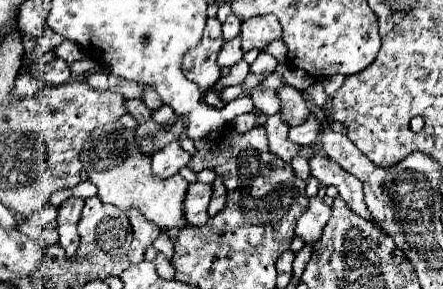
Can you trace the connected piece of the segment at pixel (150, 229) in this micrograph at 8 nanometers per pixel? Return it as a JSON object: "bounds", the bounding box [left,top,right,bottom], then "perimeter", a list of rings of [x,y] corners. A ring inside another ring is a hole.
{"bounds":[128,209,160,263],"perimeter":[[[130,209],[128,211],[128,217],[130,217],[130,223],[132,223],[132,229],[134,229],[134,239],[130,243],[130,249],[128,249],[128,259],[130,263],[140,263],[144,261],[144,251],[154,243],[154,239],[160,235],[160,229],[158,225],[154,225],[152,221],[148,221],[138,209]]]}

